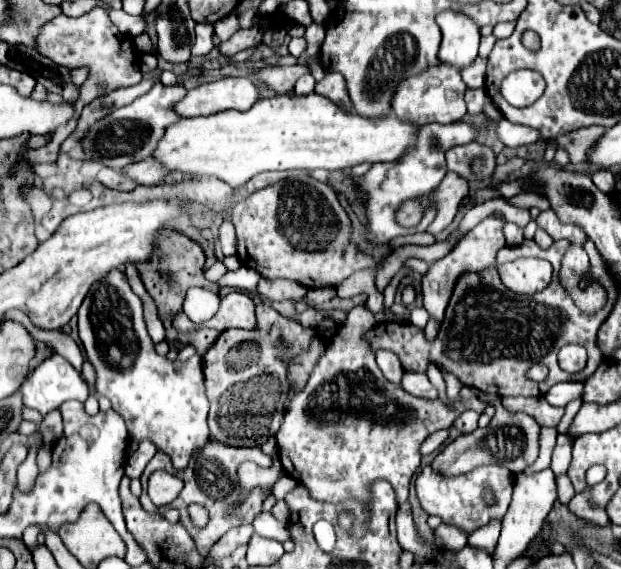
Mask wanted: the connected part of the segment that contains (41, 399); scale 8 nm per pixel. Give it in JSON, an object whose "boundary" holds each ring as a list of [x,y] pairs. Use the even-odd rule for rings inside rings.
{"boundary":[[[58,354],[46,358],[26,378],[26,382],[20,386],[20,392],[24,406],[40,410],[42,414],[48,414],[70,398],[80,402],[88,398],[88,386],[80,372]]]}

